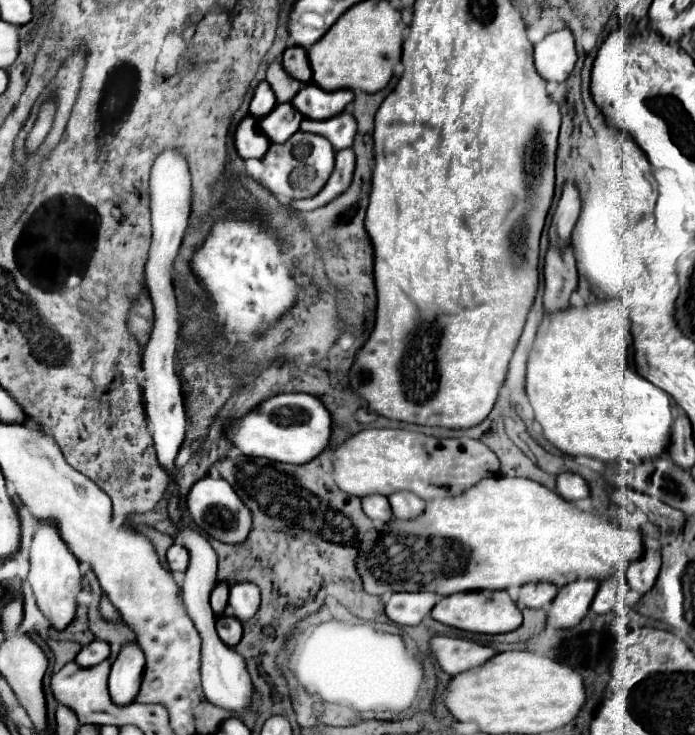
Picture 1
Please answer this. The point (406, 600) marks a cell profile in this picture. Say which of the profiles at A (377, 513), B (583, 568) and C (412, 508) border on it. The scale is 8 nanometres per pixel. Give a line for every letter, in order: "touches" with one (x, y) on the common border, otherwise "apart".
A: apart
B: touches (416, 590)
C: apart

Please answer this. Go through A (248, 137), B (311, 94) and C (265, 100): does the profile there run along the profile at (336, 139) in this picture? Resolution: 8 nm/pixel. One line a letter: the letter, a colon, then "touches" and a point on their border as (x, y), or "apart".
A: apart
B: touches (325, 118)
C: apart

